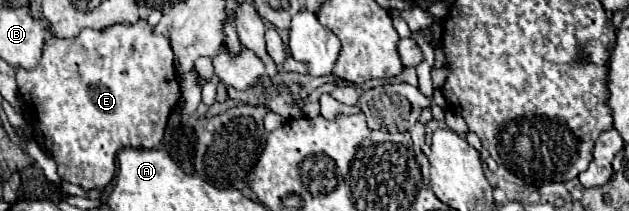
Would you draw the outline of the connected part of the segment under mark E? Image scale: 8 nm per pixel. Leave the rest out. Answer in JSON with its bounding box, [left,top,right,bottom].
[16,20,180,190]

